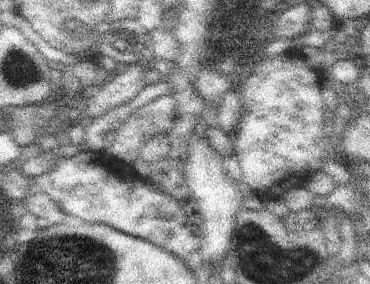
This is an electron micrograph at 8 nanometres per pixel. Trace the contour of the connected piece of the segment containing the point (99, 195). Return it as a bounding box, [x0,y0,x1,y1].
[32,153,202,263]

